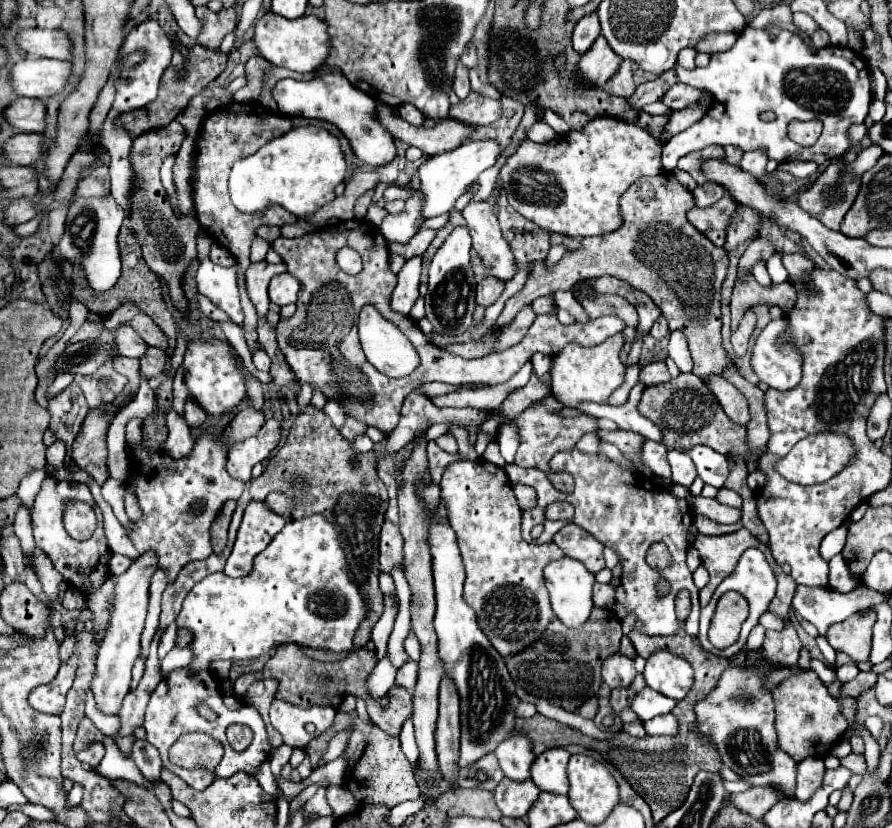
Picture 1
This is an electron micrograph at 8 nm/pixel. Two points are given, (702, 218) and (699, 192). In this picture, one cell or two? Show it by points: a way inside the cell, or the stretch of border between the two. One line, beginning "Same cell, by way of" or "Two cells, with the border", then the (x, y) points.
Two cells, with the border (695, 206), (700, 209), (706, 209), (706, 207), (711, 207), (714, 203), (717, 203), (720, 199), (722, 199), (722, 197), (725, 197), (727, 194)

